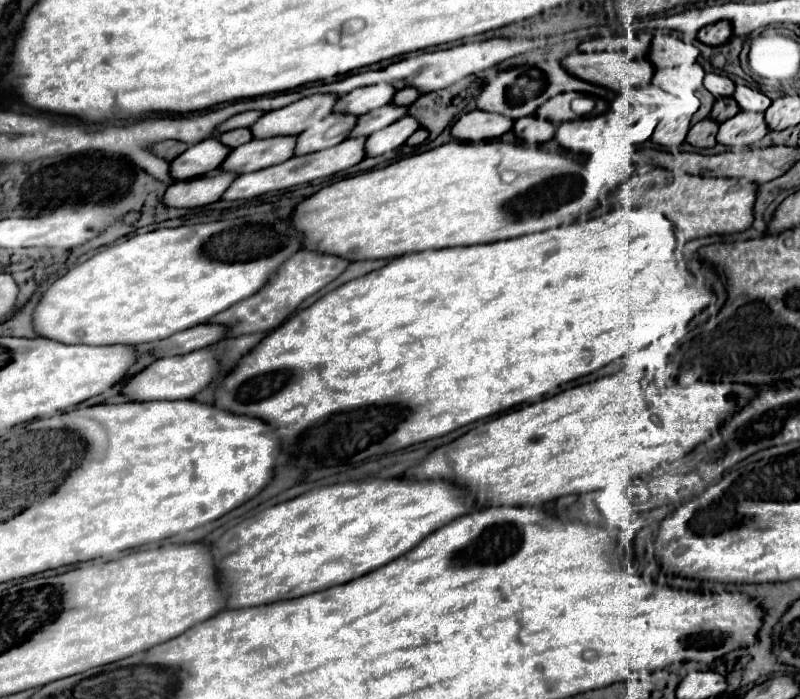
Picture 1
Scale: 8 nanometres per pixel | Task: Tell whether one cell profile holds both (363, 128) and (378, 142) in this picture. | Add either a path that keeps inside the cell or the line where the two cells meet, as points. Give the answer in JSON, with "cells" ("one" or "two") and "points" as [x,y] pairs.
{"cells":"two","points":[[367,137],[408,115]]}

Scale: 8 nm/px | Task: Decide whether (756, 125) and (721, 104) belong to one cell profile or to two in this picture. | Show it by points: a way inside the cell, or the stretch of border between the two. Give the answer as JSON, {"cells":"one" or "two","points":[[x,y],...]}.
{"cells":"two","points":[[720,123],[729,120],[730,118],[732,118],[732,116],[735,116],[740,111]]}

